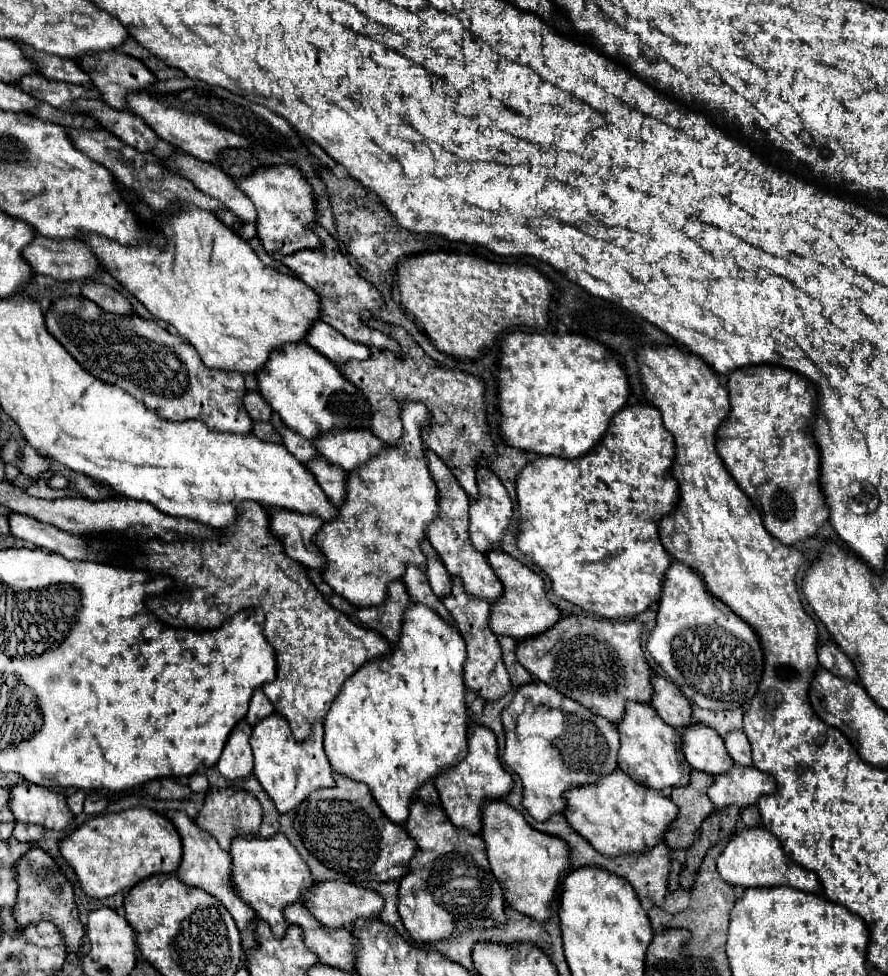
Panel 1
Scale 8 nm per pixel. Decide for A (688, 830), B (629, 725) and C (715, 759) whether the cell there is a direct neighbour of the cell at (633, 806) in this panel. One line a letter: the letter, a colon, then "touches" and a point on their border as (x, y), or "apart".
A: touches (674, 818)
B: touches (639, 783)
C: apart

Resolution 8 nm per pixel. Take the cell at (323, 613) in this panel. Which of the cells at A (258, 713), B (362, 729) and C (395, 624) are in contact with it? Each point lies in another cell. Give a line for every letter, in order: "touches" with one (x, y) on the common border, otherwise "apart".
A: touches (268, 698)
B: touches (352, 675)
C: touches (376, 632)

